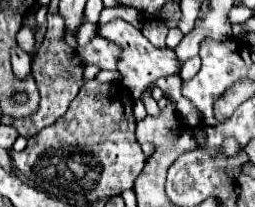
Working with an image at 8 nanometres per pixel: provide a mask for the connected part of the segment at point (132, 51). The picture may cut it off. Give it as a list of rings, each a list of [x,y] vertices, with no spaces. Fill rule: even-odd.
[[[115,18],[111,20],[109,24],[105,26],[99,26],[99,36],[105,36],[113,42],[119,42],[119,46],[123,46],[123,56],[119,60],[119,74],[121,74],[121,82],[123,86],[131,92],[133,98],[141,98],[141,94],[147,90],[147,86],[151,82],[155,82],[157,78],[161,76],[171,76],[171,74],[177,74],[179,72],[179,66],[177,66],[177,58],[173,54],[171,48],[165,48],[165,50],[159,50],[155,48],[143,34],[141,30],[133,28],[129,22],[125,22],[123,18]]]

